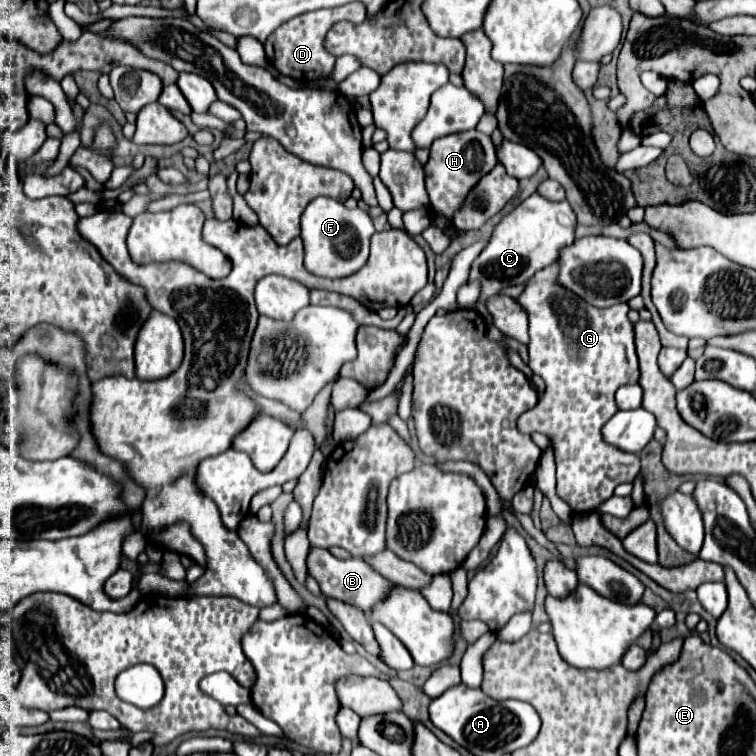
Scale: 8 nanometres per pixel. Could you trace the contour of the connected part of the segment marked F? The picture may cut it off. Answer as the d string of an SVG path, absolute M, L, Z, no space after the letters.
M317 196L301 216L301 240L305 244L305 266L325 278L341 278L357 272L369 258L369 240L375 232L371 216L363 208L347 208L341 200Z

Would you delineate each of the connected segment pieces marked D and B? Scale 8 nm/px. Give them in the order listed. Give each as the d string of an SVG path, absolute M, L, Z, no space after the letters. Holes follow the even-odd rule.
M353 2L353 4L331 8L331 10L307 12L307 14L301 14L301 16L295 16L291 20L287 20L285 24L281 24L277 28L277 32L273 30L269 34L269 38L265 40L269 62L283 76L291 76L295 80L315 80L315 78L321 78L321 76L323 78L329 76L331 70L335 68L335 56L327 52L327 48L325 48L323 42L325 42L325 34L333 28L333 24L343 22L343 20L353 22L353 24L365 22L365 6ZM275 54L277 54L277 58L275 58Z
M311 548L309 556L307 556L307 570L319 582L321 592L327 598L335 598L335 600L341 600L345 604L357 606L365 614L371 614L373 606L381 604L391 594L391 590L395 588L395 584L391 580L381 576L371 564L365 564L365 560L361 560L361 558L339 560L335 556L331 556L327 550L321 550L321 548Z

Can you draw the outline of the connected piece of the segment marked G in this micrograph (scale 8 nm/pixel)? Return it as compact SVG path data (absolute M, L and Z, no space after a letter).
M553 262L549 268L543 268L539 272L539 276L533 276L531 280L527 280L525 282L525 290L517 298L517 302L521 304L523 310L527 310L527 316L529 316L529 338L531 338L529 340L529 368L533 370L533 374L539 374L545 380L545 384L547 384L547 388L545 388L543 396L539 398L537 406L531 408L529 412L521 414L521 418L519 418L519 430L525 432L525 434L531 434L531 432L537 430L537 432L543 432L543 434L547 434L547 436L553 438L553 444L555 444L555 464L557 464L557 496L561 500L565 500L573 508L573 512L591 512L603 500L611 498L613 496L613 490L619 484L633 482L635 476L637 476L637 472L639 472L639 456L637 454L623 452L623 450L607 444L603 440L603 434L601 434L601 428L605 426L605 422L619 410L617 404L615 404L615 392L617 392L617 388L623 386L623 384L633 384L633 382L639 380L639 366L637 366L637 354L635 354L635 332L633 332L633 324L627 318L629 306L627 304L615 304L611 308L595 308L595 306L587 304L583 298L575 296L575 292L571 292L571 290L567 290L567 288L563 288L559 284L559 264L557 262Z

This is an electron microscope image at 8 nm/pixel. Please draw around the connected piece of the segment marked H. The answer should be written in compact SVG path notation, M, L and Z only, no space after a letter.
M467 130L437 138L431 144L429 162L425 164L425 186L429 192L431 208L451 220L455 208L459 208L461 200L465 200L465 192L469 192L469 188L473 188L473 184L493 168L493 164L497 164L493 142L479 130Z

